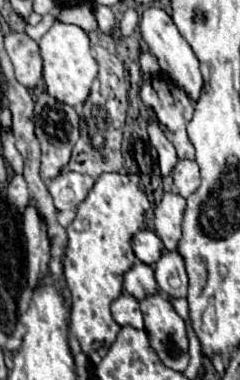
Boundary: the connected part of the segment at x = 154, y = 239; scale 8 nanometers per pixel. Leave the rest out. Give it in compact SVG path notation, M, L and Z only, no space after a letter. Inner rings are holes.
M141 229L133 235L133 251L137 259L147 265L153 265L161 257L161 239L153 231Z

